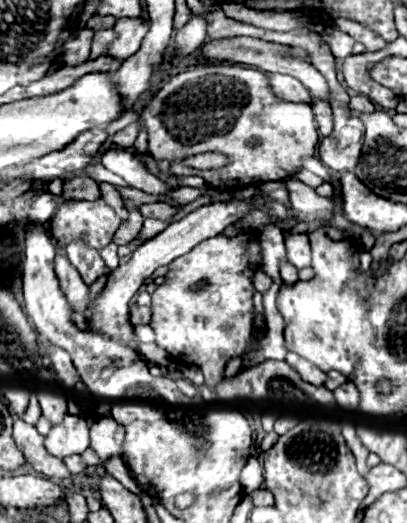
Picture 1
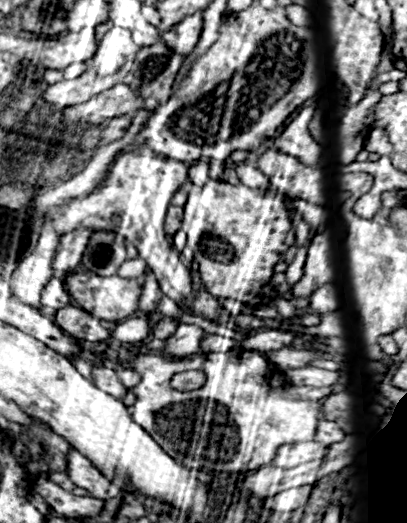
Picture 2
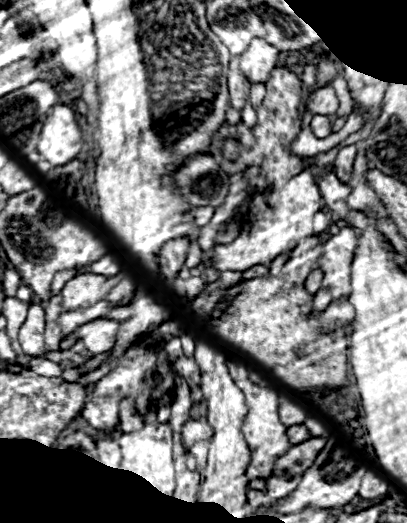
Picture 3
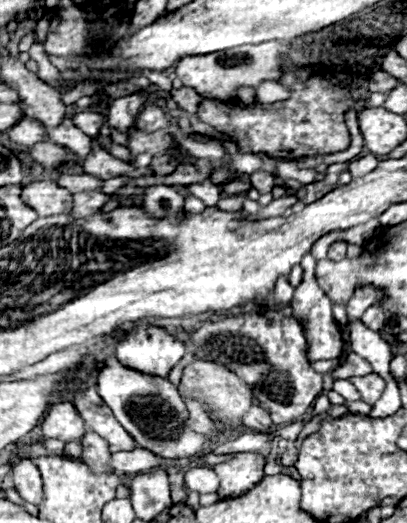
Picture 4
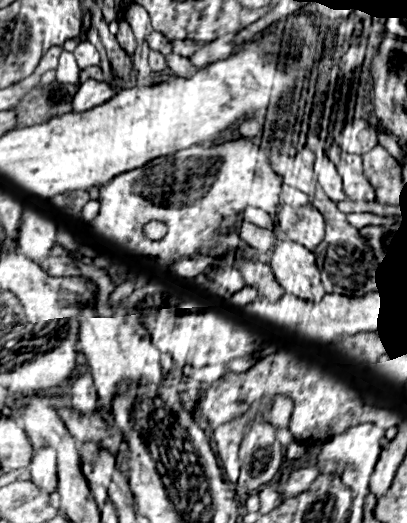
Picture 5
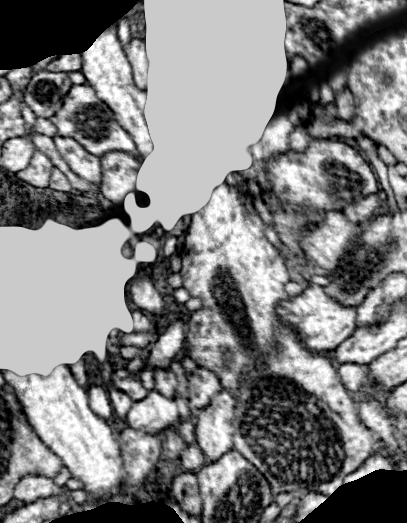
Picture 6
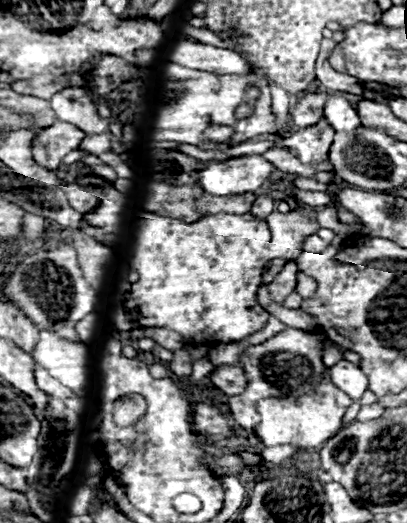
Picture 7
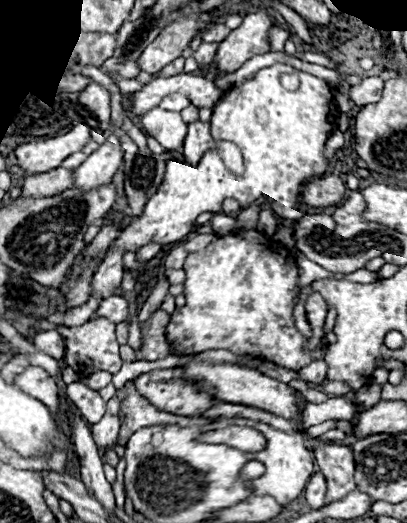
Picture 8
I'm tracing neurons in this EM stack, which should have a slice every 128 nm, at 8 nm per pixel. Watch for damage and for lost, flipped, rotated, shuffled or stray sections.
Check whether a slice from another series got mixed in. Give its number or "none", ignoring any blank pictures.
none

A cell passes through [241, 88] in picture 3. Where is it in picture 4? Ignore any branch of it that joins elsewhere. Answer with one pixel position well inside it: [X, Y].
[87, 204]

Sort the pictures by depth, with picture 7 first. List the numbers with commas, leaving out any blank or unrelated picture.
7, 8, 1, 2, 5, 6, 4, 3

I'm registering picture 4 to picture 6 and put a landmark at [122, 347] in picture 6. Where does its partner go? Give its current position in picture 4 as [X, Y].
[154, 138]

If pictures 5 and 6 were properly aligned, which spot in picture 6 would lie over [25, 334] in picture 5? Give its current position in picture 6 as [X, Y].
[293, 433]

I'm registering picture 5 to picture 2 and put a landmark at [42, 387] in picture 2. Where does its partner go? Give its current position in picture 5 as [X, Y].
[35, 159]

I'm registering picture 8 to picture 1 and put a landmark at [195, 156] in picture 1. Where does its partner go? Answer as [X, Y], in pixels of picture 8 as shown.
[170, 442]

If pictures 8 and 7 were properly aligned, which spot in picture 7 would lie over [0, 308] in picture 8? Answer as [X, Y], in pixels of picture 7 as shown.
[17, 221]

